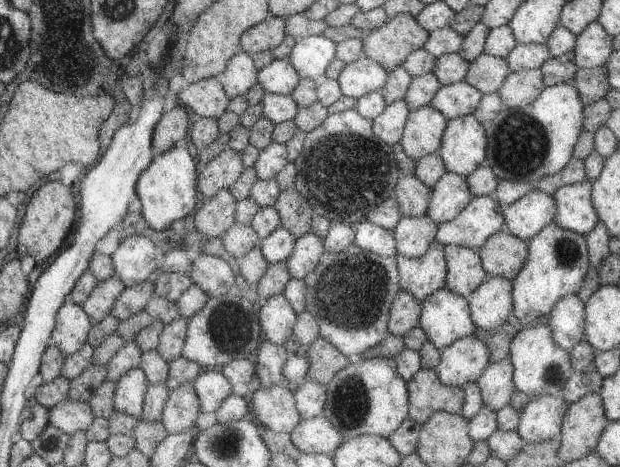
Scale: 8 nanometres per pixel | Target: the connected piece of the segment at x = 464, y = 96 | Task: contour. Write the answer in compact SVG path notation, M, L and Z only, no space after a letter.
M464 81L441 85L429 105L446 120L473 113L483 94Z

